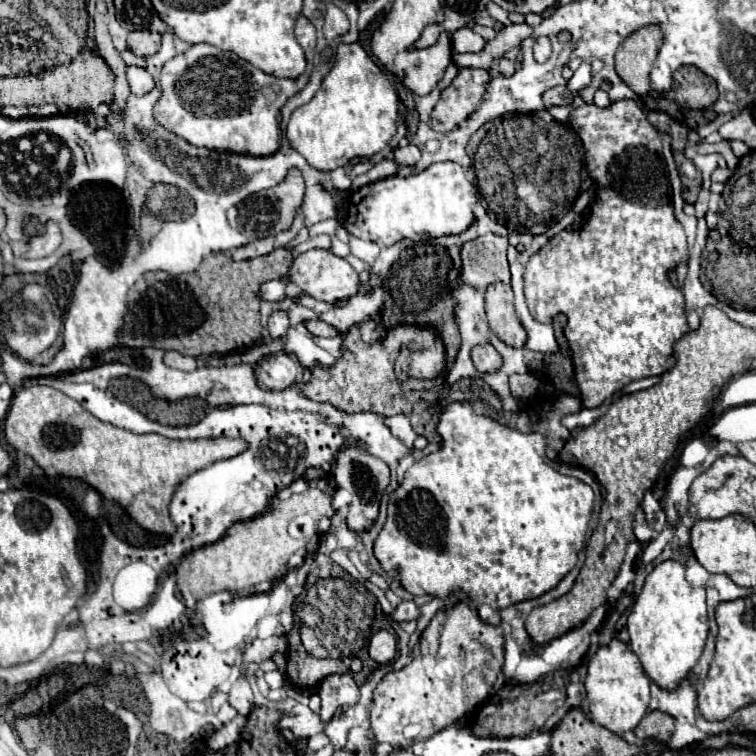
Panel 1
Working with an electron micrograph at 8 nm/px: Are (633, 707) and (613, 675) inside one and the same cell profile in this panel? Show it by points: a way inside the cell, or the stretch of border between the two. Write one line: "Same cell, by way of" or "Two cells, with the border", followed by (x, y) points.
Same cell, by way of (627, 680)

